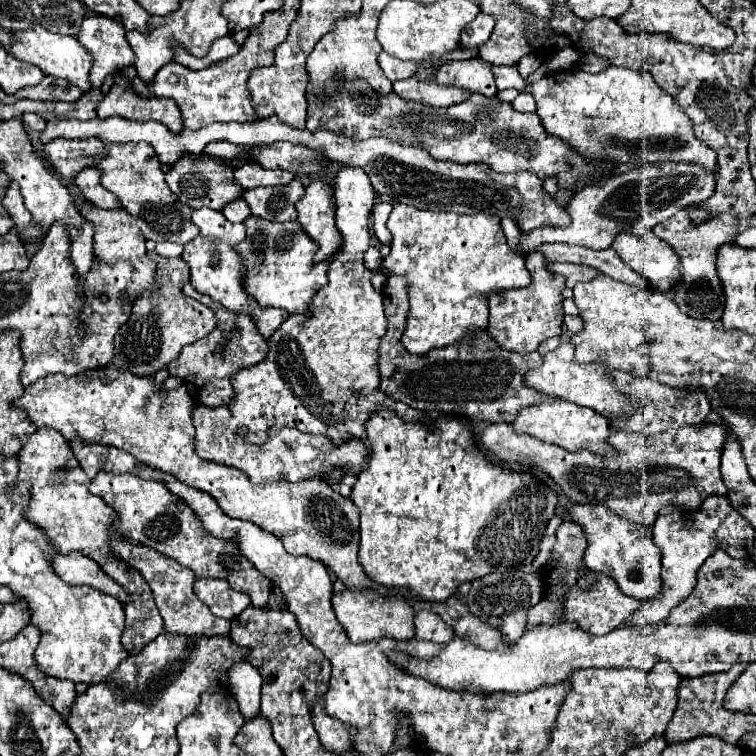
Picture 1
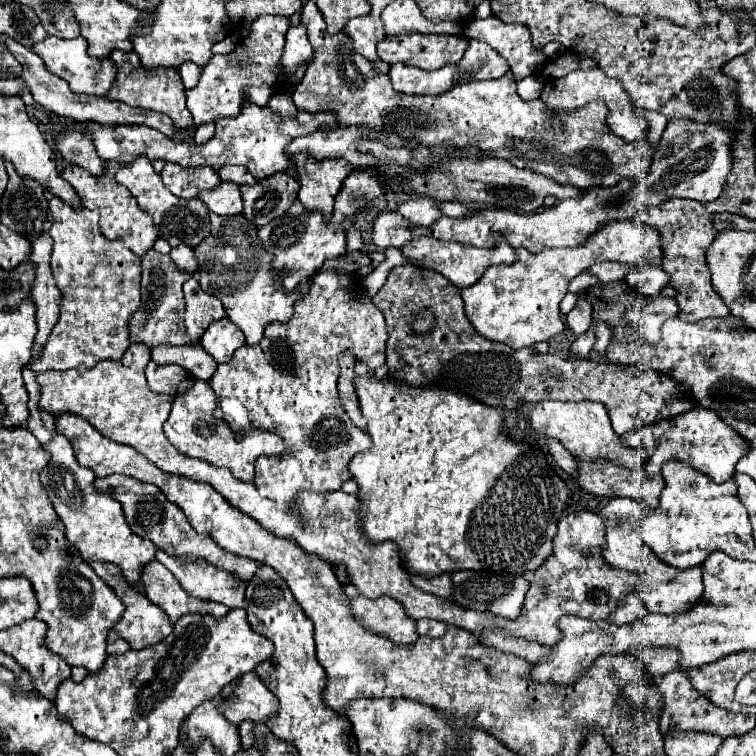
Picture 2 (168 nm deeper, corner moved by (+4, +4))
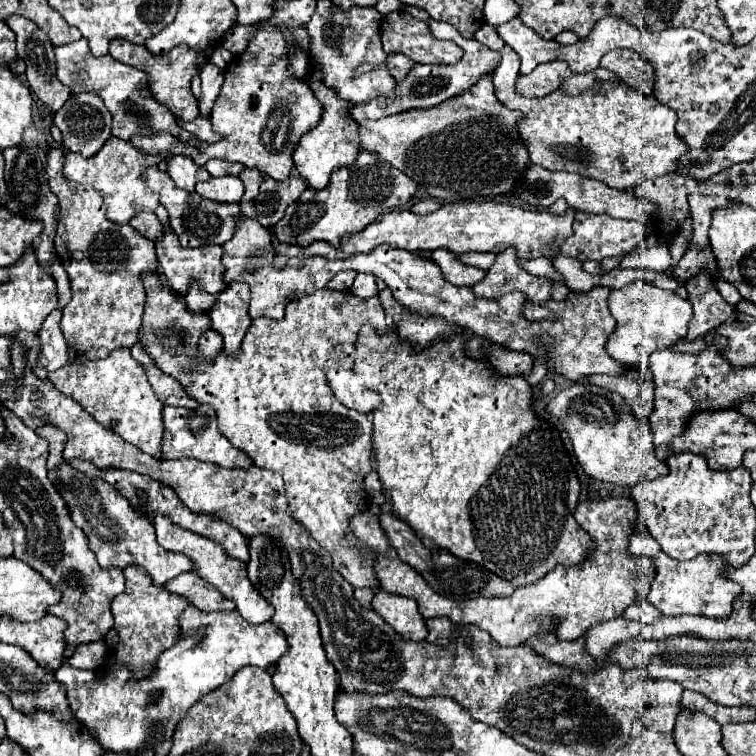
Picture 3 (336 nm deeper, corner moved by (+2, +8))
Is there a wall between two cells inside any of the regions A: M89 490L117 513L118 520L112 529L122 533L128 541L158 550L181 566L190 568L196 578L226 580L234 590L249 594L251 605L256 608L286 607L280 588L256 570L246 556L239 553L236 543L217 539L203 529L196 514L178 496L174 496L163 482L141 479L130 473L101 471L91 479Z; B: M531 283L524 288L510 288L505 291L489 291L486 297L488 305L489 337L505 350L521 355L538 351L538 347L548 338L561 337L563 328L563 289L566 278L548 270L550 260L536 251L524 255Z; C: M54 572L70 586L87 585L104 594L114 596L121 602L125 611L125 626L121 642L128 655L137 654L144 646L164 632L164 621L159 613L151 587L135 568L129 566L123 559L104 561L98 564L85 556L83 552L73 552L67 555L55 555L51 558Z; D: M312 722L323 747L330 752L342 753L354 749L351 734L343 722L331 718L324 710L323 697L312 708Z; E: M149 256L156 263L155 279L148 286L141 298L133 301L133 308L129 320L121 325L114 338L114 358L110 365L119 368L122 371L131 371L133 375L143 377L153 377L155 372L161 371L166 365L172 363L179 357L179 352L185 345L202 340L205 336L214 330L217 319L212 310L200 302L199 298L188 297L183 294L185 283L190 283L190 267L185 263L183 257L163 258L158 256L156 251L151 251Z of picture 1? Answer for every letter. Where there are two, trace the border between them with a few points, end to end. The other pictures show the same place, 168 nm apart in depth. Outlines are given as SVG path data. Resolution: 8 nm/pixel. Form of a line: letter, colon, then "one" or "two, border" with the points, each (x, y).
A: one
B: one
C: two, border (100, 564), (100, 567), (117, 581), (131, 597), (131, 600), (123, 605)
D: one
E: one

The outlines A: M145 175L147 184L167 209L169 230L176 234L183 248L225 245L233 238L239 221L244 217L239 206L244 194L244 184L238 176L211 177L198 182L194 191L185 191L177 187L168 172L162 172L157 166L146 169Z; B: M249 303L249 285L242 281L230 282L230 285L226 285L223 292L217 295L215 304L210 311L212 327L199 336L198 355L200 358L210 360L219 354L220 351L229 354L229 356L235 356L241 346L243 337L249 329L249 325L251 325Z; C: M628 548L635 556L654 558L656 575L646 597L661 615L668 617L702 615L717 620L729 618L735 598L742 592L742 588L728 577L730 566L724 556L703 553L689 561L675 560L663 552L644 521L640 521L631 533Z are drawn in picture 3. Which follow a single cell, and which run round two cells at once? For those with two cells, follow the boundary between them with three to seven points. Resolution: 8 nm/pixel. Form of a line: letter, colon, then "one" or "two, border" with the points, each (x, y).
A: two, border (193, 191), (196, 191), (203, 197), (227, 203), (238, 203)
B: two, border (211, 327), (222, 337), (222, 350)
C: one

